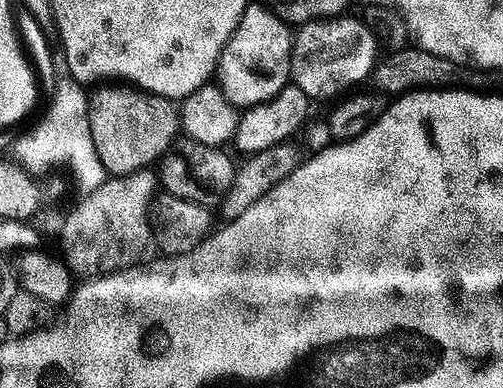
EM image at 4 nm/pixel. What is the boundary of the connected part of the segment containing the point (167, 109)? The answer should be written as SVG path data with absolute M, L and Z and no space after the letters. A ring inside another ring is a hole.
M102 85L93 90L88 100L88 116L98 161L102 161L105 172L112 177L134 174L159 164L173 150L172 142L182 131L180 113L173 100L149 95L131 85Z

